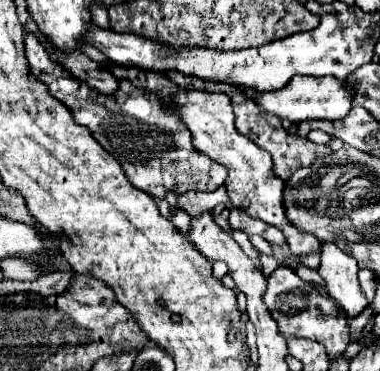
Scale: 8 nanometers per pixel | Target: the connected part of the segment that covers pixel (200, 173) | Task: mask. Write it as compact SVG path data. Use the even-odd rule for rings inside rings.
M33 34L25 36L25 56L29 62L31 74L37 80L41 70L57 70L51 74L47 72L41 74L49 92L55 98L63 100L65 106L73 110L73 114L89 108L89 118L85 126L93 132L95 140L113 158L117 158L117 162L121 162L129 182L139 190L151 194L157 200L163 200L167 192L181 196L189 190L211 192L223 186L227 178L225 166L213 162L207 154L197 154L197 150L193 150L189 130L185 130L185 124L181 122L181 118L177 118L177 110L165 110L165 106L161 106L161 102L157 102L157 96L149 94L149 90L137 90L137 86L133 86L131 82L121 80L119 92L113 98L99 94L97 90L89 88L83 82L79 86L79 92L63 94L57 84L59 76L63 74L63 68L49 58L47 50L37 38L33 38ZM181 182L183 182L183 188L181 188Z

